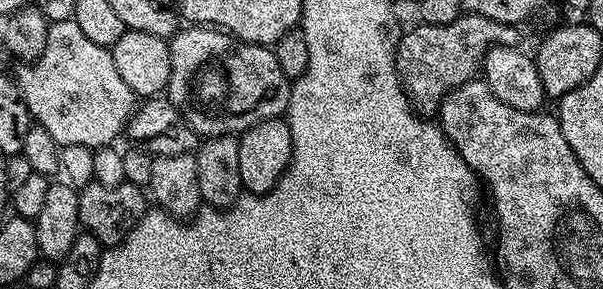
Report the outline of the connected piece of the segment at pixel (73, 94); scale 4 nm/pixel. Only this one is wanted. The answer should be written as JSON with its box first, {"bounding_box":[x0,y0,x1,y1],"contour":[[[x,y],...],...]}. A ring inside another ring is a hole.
{"bounding_box":[17,20,137,146],"contour":[[[74,20],[49,25],[45,52],[36,62],[18,67],[17,81],[32,119],[60,146],[110,146],[127,129],[137,109],[137,96],[121,80],[108,47],[93,44]]]}

